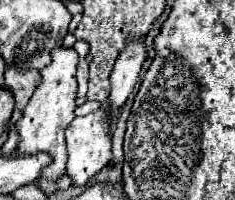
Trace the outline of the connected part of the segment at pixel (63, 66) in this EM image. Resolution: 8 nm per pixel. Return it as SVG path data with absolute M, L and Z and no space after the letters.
M53 48L51 64L41 68L41 80L37 84L37 92L31 96L27 108L23 110L23 118L17 122L17 132L21 136L21 144L17 154L37 154L49 152L53 156L53 164L45 168L41 180L57 180L65 172L67 164L67 148L65 148L65 128L75 118L75 98L77 98L77 52L73 48Z

